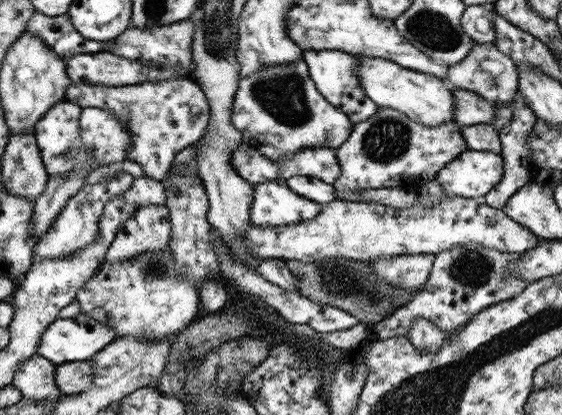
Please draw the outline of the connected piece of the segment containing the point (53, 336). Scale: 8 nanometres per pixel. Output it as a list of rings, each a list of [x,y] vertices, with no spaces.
[[[79,313],[71,319],[57,318],[53,321],[51,327],[43,332],[36,352],[45,356],[45,359],[52,360],[58,366],[69,362],[89,360],[101,351],[101,348],[107,347],[113,341],[115,341],[114,331],[106,323],[89,318],[85,313]]]

